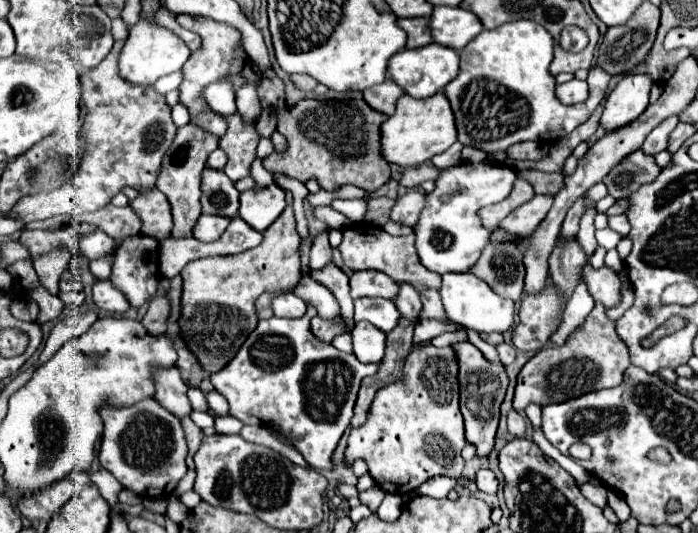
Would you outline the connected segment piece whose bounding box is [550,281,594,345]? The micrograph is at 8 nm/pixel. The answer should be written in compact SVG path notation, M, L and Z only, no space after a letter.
M582 281L582 283L574 289L574 293L572 293L568 305L566 305L564 323L562 323L560 329L550 337L550 341L552 341L554 345L562 345L562 343L566 341L566 337L568 337L578 325L582 325L582 321L586 319L586 315L588 315L592 309L594 309L594 299L592 299L592 295L588 293L586 283Z

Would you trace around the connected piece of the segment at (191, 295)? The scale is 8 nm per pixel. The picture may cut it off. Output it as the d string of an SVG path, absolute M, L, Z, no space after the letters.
M288 205L280 217L264 231L264 239L258 247L240 255L206 257L190 261L182 269L184 293L182 293L182 335L190 351L200 359L206 373L216 373L226 365L256 329L256 299L266 291L290 289L302 279L300 271L300 237L296 231L296 219L292 205Z

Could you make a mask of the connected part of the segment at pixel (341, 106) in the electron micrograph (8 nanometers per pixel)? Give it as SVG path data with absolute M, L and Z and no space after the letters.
M354 91L354 99L342 99L342 101L320 101L320 99L302 99L290 109L276 111L278 115L278 131L288 139L288 151L286 153L272 153L262 161L262 165L268 171L276 171L288 177L294 177L302 183L308 179L318 179L322 189L336 191L342 185L356 185L368 193L374 193L390 179L390 165L382 157L380 151L380 125L388 119L384 113L374 111L364 99L360 91Z

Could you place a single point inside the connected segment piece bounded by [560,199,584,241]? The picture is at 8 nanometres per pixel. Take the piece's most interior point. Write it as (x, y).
(569, 230)

